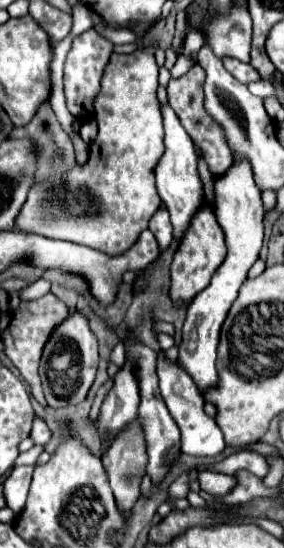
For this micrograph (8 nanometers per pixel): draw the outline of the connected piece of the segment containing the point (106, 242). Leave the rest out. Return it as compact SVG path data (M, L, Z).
M145 47L145 49L137 49L129 55L115 55L111 57L109 65L107 65L107 75L103 75L103 85L101 85L101 93L95 101L95 121L99 125L99 135L97 139L89 145L89 161L85 167L75 167L73 171L65 173L63 179L65 179L65 195L61 199L53 199L51 193L43 187L43 185L35 185L31 191L29 191L29 197L17 217L17 227L21 231L27 231L27 233L37 233L37 235L43 235L43 237L49 237L49 239L63 239L63 241L71 241L71 243L77 243L77 245L85 245L85 247L91 247L91 249L97 249L105 255L123 255L127 249L131 249L131 245L137 243L141 231L147 229L147 223L149 223L149 217L161 207L161 201L159 201L159 195L157 195L157 189L155 189L155 175L153 175L153 169L159 161L159 157L163 155L163 117L159 113L159 99L157 99L157 87L159 87L159 67L157 67L157 61L155 61L155 47Z

